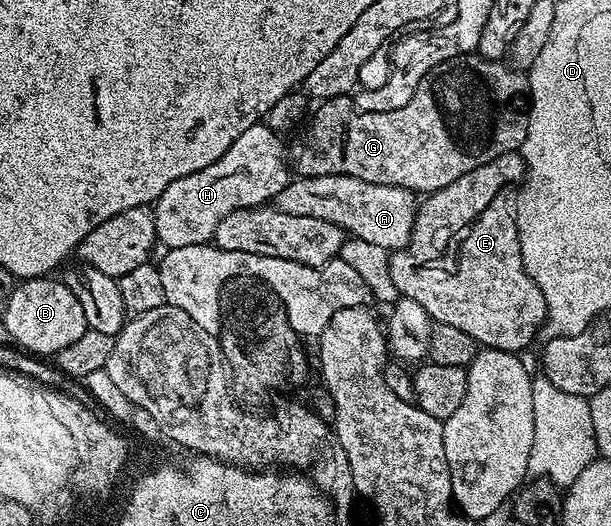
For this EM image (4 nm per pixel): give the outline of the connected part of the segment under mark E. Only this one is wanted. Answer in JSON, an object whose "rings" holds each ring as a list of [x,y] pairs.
{"rings":[[[518,152],[506,153],[497,159],[493,159],[489,163],[485,163],[481,167],[477,167],[473,171],[469,171],[469,175],[461,175],[461,179],[457,179],[453,183],[449,183],[449,187],[439,189],[436,193],[430,194],[426,198],[427,201],[418,206],[415,215],[415,226],[411,232],[409,243],[403,249],[394,250],[390,254],[389,274],[392,275],[393,283],[396,284],[396,291],[399,295],[416,300],[431,317],[435,323],[449,323],[449,327],[461,327],[461,331],[465,331],[465,335],[469,335],[480,346],[488,349],[500,349],[501,351],[509,351],[510,353],[519,355],[524,351],[523,348],[530,343],[535,337],[538,329],[544,328],[547,319],[547,308],[545,307],[545,295],[541,295],[541,287],[537,287],[537,283],[533,283],[533,279],[529,279],[529,275],[523,266],[521,259],[521,243],[519,242],[519,232],[515,226],[515,214],[509,208],[503,206],[503,201],[499,198],[499,192],[507,189],[510,185],[518,186],[524,180],[527,172],[527,165],[523,162],[522,156]]]}

